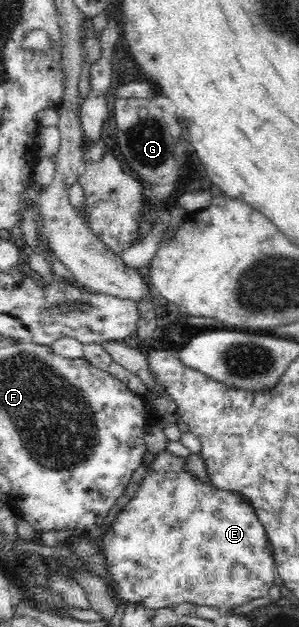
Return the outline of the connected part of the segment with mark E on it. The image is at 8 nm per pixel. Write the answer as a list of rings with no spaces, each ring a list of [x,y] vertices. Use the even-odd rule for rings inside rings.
[[[146,451],[144,455],[144,463],[151,465],[147,471],[146,477],[140,483],[135,495],[127,503],[123,510],[121,510],[111,523],[106,531],[102,533],[84,531],[78,538],[94,538],[95,543],[101,547],[104,554],[104,563],[108,564],[108,578],[107,581],[112,581],[116,587],[116,593],[119,599],[124,599],[127,603],[142,603],[148,610],[160,609],[163,607],[178,607],[184,608],[186,603],[192,602],[198,605],[208,605],[208,607],[216,607],[222,611],[232,610],[238,605],[244,605],[252,599],[260,599],[260,597],[267,597],[268,591],[274,584],[276,577],[275,561],[272,555],[272,546],[268,539],[266,529],[260,523],[255,509],[250,505],[239,493],[232,493],[225,489],[216,489],[212,484],[200,481],[199,478],[192,476],[189,472],[184,470],[184,462],[186,458],[176,457],[171,451],[162,451],[157,453],[157,456]]]

